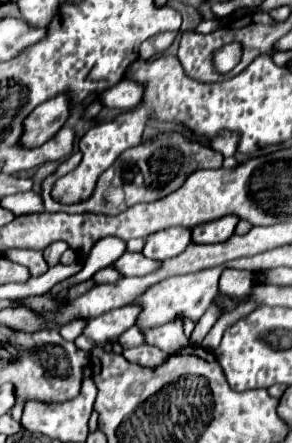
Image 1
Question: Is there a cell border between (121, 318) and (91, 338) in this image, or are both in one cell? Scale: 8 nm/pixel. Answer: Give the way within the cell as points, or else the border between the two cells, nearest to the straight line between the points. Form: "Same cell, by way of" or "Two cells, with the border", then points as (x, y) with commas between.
Same cell, by way of (108, 329)

